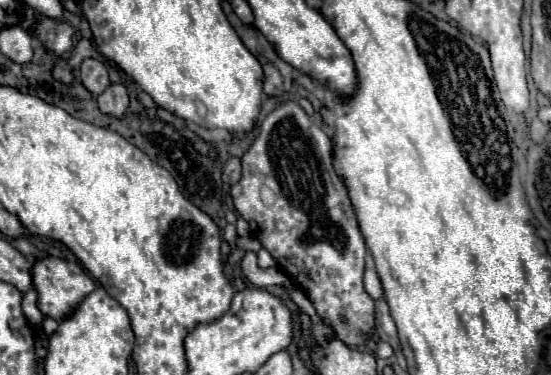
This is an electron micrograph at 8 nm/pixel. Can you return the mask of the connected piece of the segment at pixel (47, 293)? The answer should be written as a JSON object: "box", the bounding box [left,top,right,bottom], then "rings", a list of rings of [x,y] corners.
{"box":[32,258,96,322],"rings":[[[58,258],[40,260],[32,270],[32,278],[34,278],[36,292],[40,296],[38,306],[40,306],[42,314],[54,318],[56,322],[62,322],[64,318],[68,318],[80,306],[80,302],[96,290],[96,282],[78,264],[58,260]]]}

